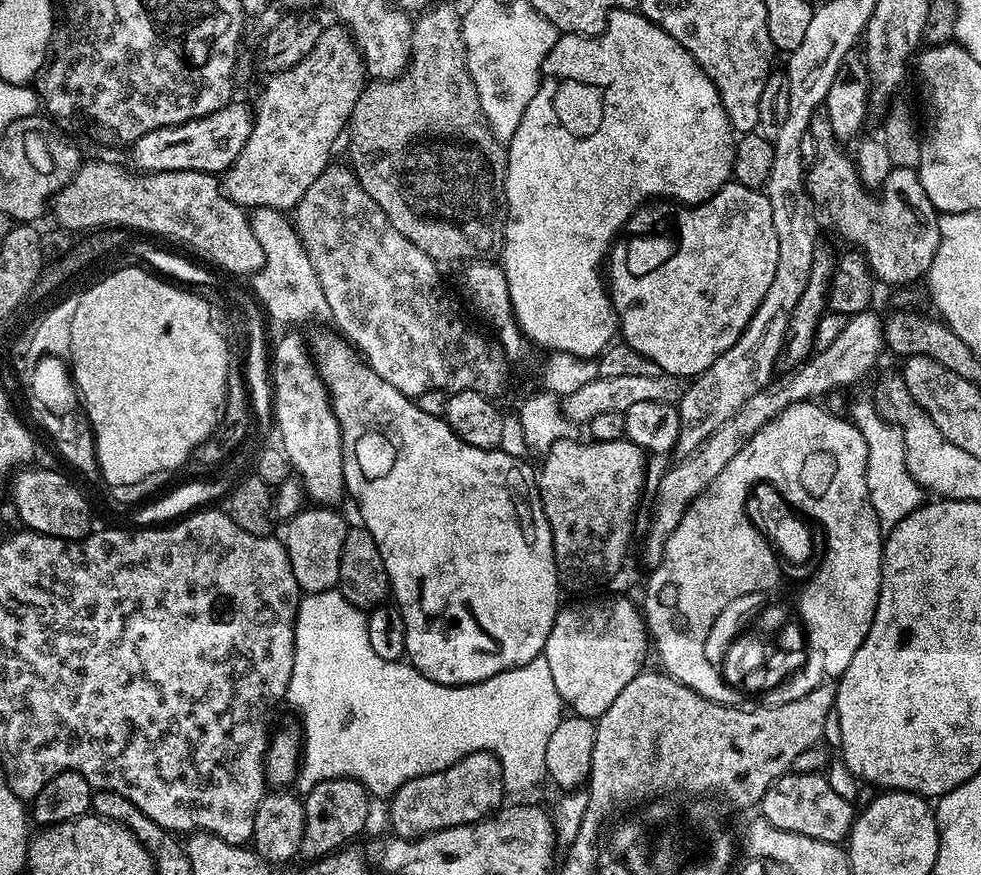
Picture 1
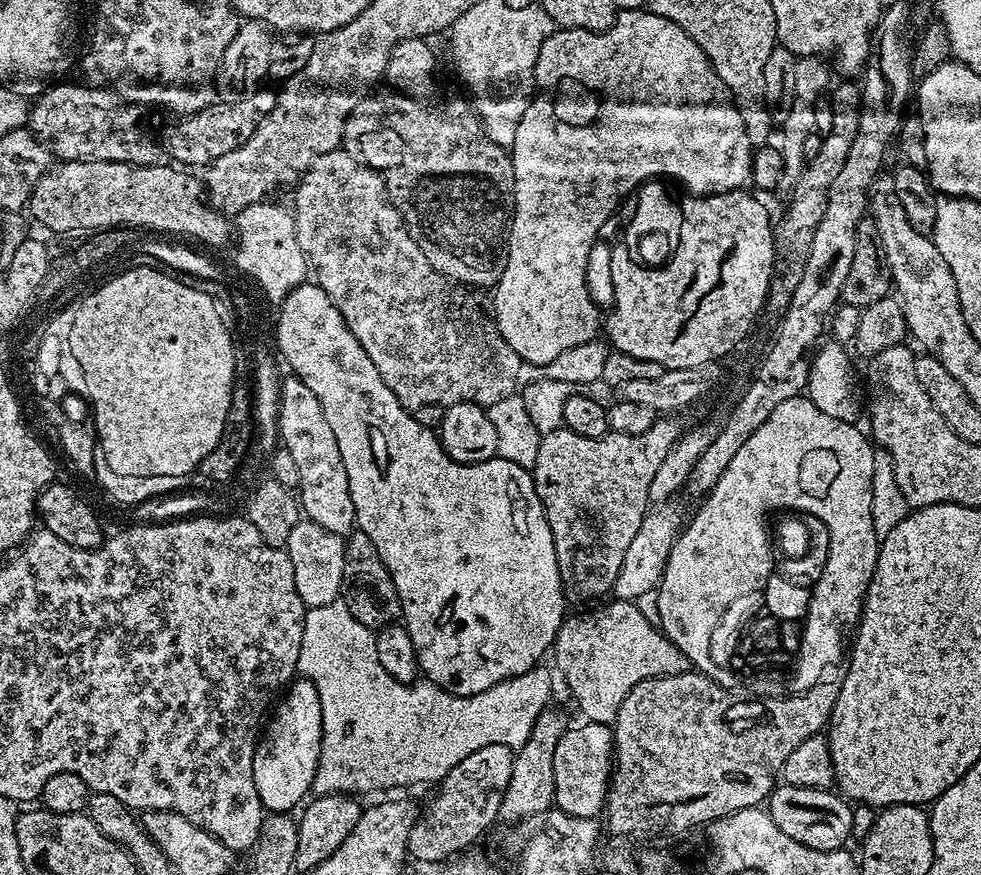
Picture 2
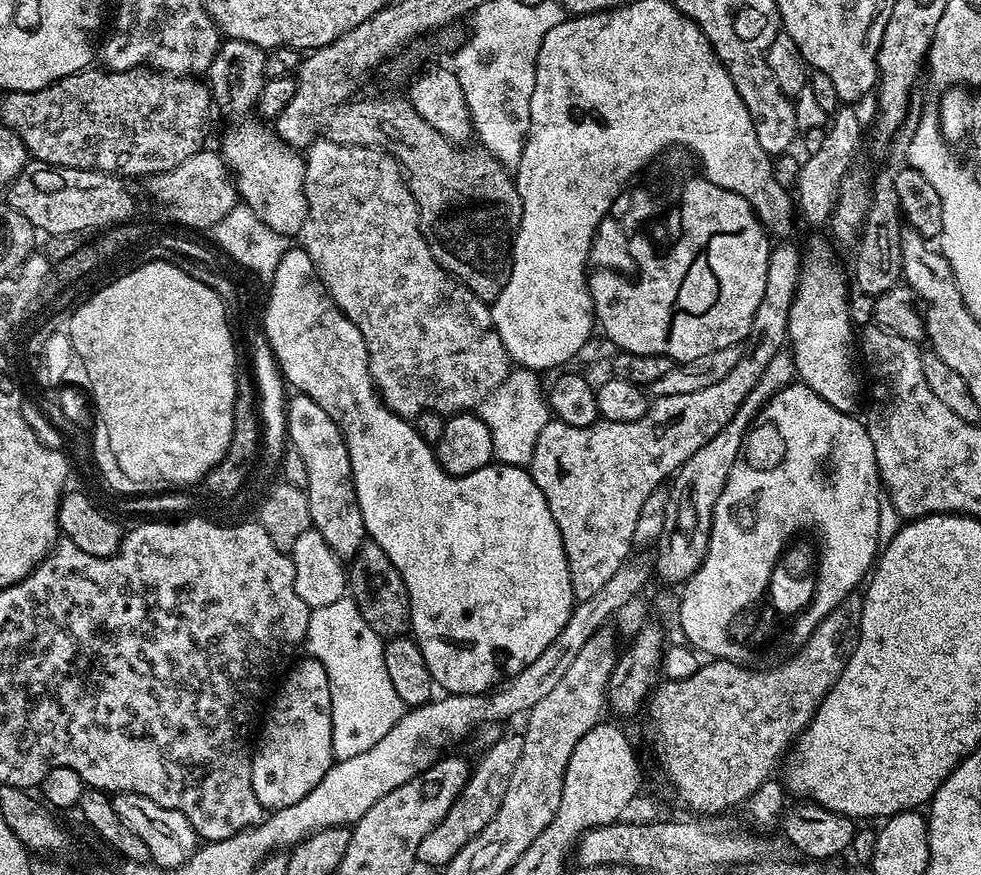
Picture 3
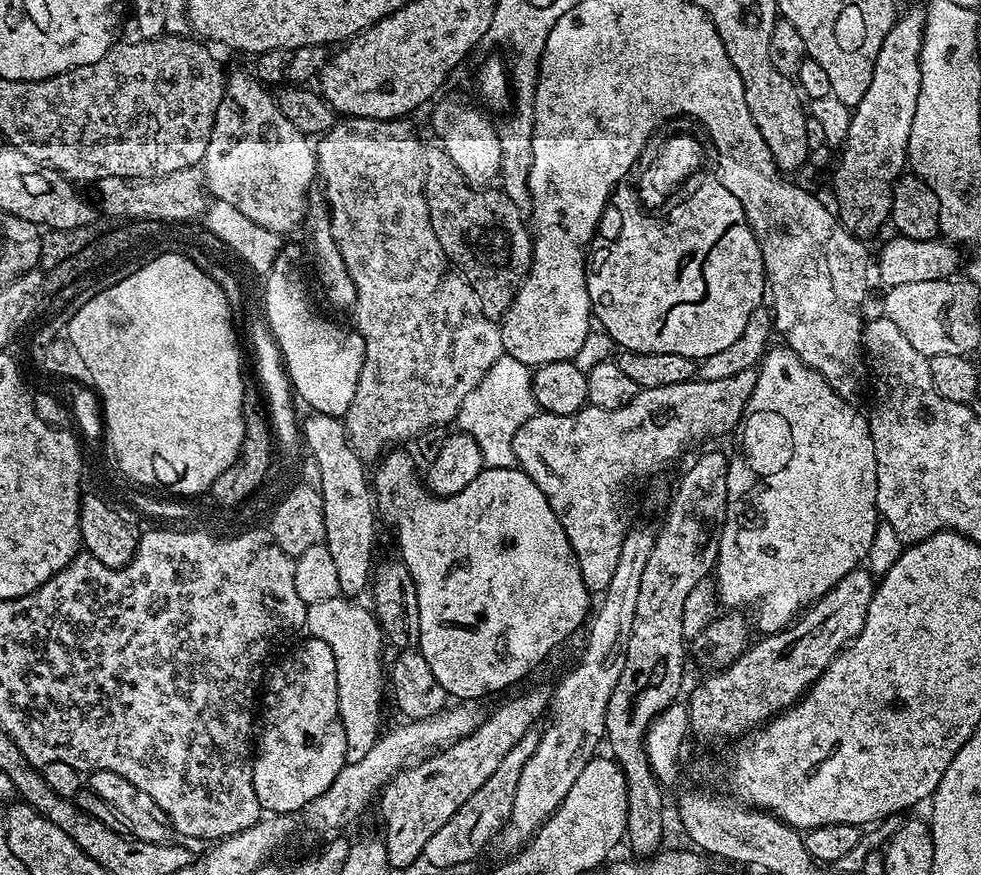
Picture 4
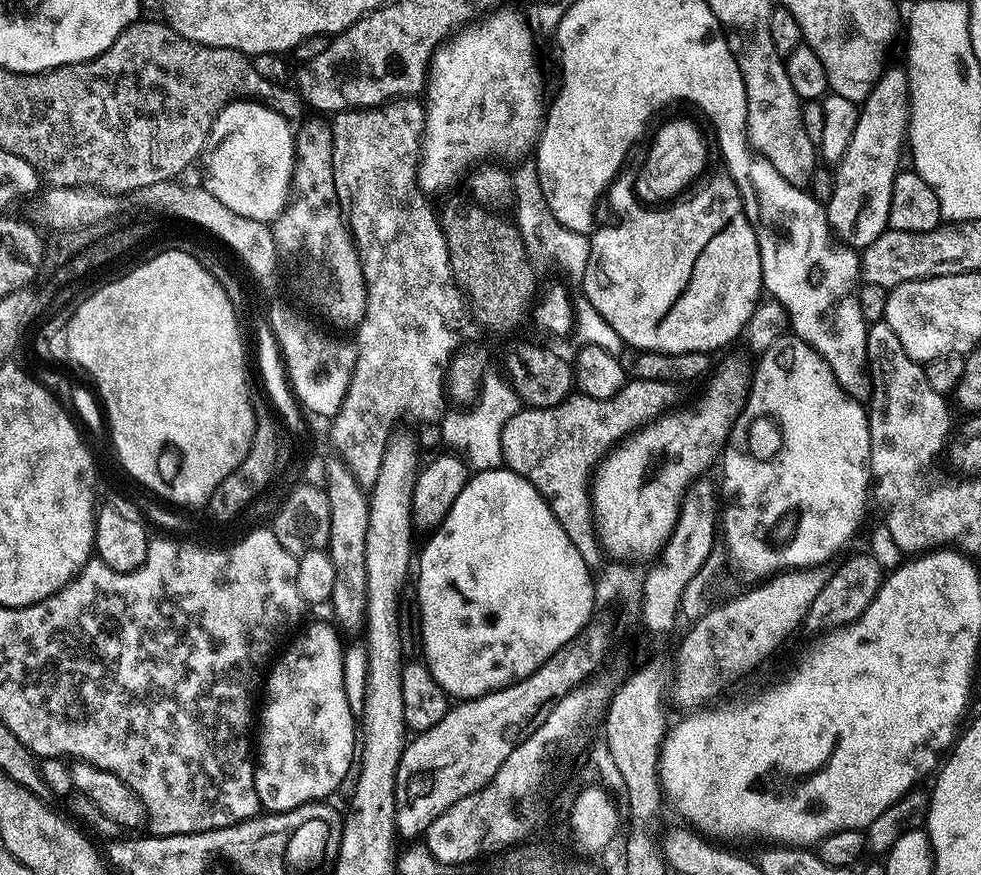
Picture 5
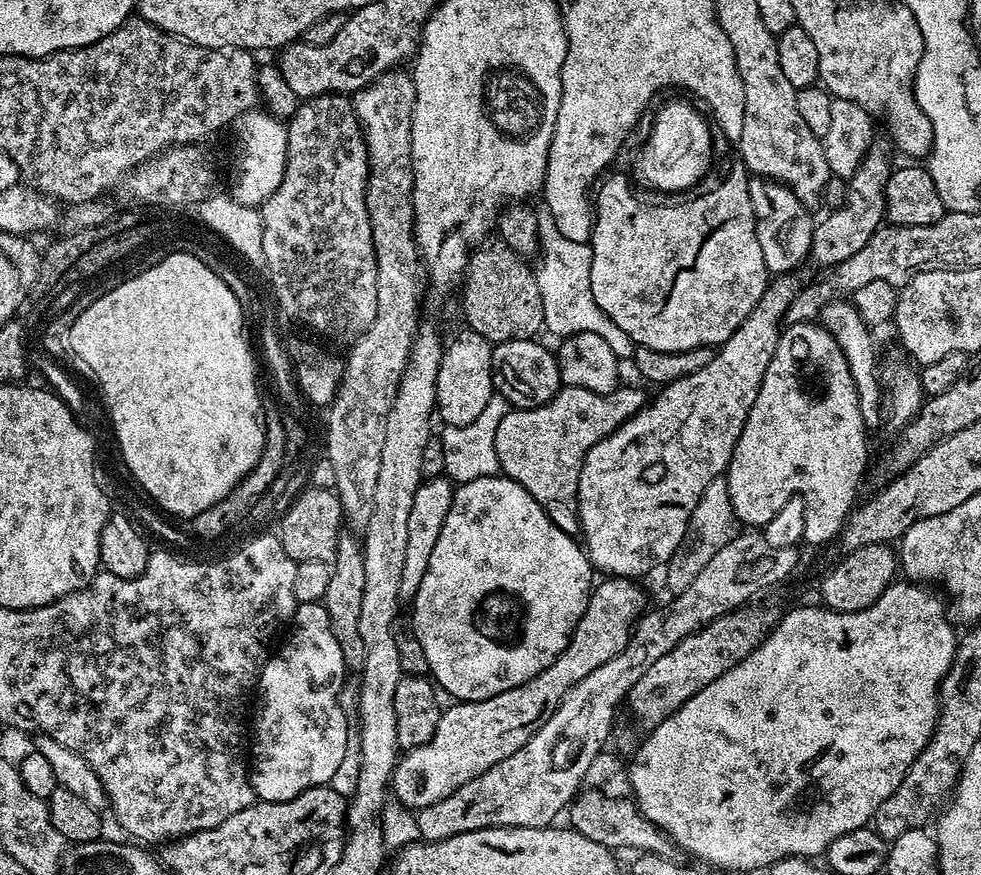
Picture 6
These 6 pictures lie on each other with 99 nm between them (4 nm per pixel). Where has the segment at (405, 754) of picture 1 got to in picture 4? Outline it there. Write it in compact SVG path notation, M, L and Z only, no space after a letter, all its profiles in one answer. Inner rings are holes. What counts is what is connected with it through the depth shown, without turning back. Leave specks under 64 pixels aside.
M337 598L308 605L308 623L311 628L352 628L348 636L340 632L327 633L326 639L336 659L338 674L338 706L342 726L346 730L348 760L357 760L374 746L381 735L380 703L386 700L386 668L380 665L382 633L375 615L367 607L348 598Z

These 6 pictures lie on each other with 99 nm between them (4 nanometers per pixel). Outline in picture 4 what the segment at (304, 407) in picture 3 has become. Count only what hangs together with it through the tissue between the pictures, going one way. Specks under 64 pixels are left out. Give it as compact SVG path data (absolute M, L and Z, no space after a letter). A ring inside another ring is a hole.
M321 412L309 415L309 420L303 421L302 437L310 457L318 462L319 472L322 474L322 486L319 488L322 494L322 514L326 522L325 546L330 550L330 558L334 558L334 566L338 573L338 586L341 593L348 598L356 598L360 591L369 587L374 575L374 559L372 551L376 548L376 516L378 520L378 500L374 495L370 476L364 473L365 461L352 448L348 441L348 431L337 417L327 416Z

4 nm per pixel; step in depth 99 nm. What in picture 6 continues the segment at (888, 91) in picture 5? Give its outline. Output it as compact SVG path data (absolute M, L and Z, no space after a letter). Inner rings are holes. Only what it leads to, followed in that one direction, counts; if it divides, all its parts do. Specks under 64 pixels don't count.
M879 146L869 148L858 170L854 170L854 174L847 177L844 205L831 209L827 213L829 216L817 228L815 225L811 229L810 260L813 260L818 267L831 270L836 265L846 262L846 258L858 254L858 250L862 250L862 246L866 246L866 242L870 242L872 235L885 223L884 191L889 171L887 154Z

